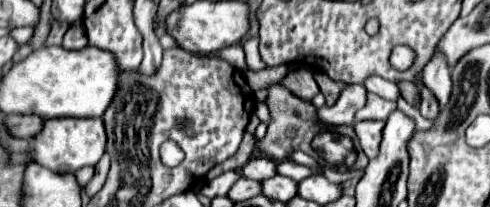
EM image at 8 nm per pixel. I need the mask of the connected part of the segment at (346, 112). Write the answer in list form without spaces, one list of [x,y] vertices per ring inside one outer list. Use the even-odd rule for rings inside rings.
[[[348,84],[332,108],[322,106],[316,120],[330,126],[348,126],[354,122],[354,114],[366,102],[366,88],[362,84]]]

